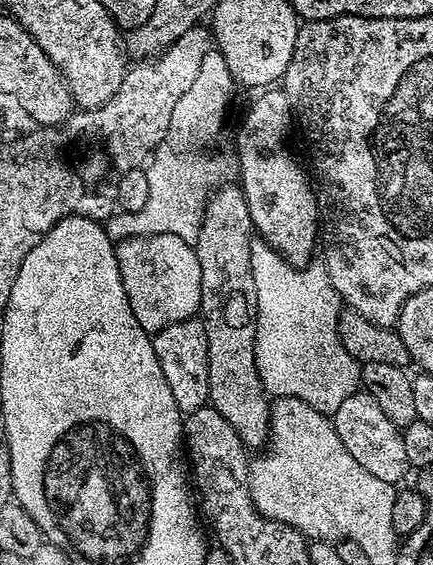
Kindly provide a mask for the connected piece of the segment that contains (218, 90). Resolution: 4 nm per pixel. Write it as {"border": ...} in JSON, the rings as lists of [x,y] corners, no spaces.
{"border":[[[212,48],[201,62],[196,82],[176,102],[169,128],[147,163],[148,201],[136,212],[120,210],[106,218],[104,227],[110,240],[117,242],[128,237],[174,234],[190,243],[197,241],[204,203],[209,200],[210,192],[223,183],[220,158],[214,152],[214,144],[235,88],[226,60],[218,49]]]}

